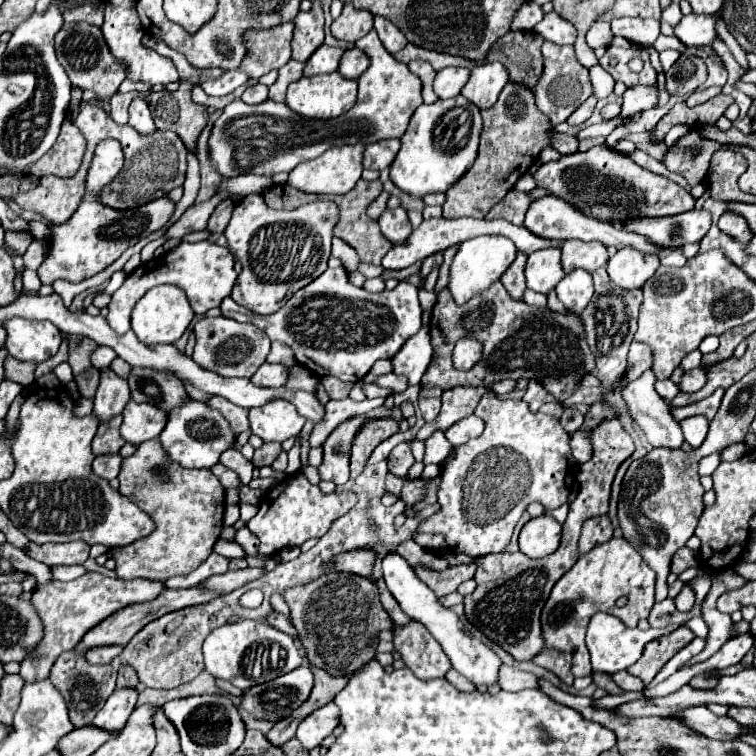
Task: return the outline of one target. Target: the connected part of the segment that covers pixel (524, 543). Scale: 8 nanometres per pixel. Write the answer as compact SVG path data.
M540 515L530 519L520 531L520 551L528 557L544 557L558 549L562 537L562 525L552 515Z

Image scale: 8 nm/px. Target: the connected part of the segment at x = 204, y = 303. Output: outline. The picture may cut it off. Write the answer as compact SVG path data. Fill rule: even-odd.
M182 241L176 249L164 253L164 255L160 255L160 257L148 261L148 263L142 263L136 271L132 271L126 277L122 287L118 291L114 291L114 295L112 295L106 319L116 333L130 331L130 313L132 313L134 305L138 303L138 299L148 289L162 285L162 283L170 283L170 285L184 289L194 313L198 317L204 317L204 313L208 309L220 307L222 299L232 293L234 281L236 281L234 259L232 259L232 253L226 247L220 247L220 245L210 243L210 241L200 241L200 243L184 243Z

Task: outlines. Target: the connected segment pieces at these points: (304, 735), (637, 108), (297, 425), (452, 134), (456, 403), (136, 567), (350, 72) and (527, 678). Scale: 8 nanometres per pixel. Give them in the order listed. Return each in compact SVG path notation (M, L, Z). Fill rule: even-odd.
M328 703L320 709L316 709L314 713L310 713L300 725L298 725L298 733L296 737L300 739L304 749L314 749L316 745L322 743L322 739L326 739L336 725L340 723L340 713L338 707L334 703Z
M636 85L636 87L628 87L626 93L622 95L624 103L622 103L622 115L630 113L642 113L648 109L658 107L658 85Z
M282 399L250 409L250 427L264 443L282 443L290 437L296 437L304 423L306 419L298 415L294 405Z
M466 97L438 99L432 105L420 105L402 135L402 147L390 165L390 179L396 187L412 197L424 197L426 193L444 193L454 181L458 181L474 163L478 155L478 139L482 131L480 109Z
M458 385L454 389L444 391L442 393L442 411L440 411L440 415L436 417L436 421L426 423L418 431L418 439L426 441L436 429L446 431L456 421L472 415L476 405L478 405L478 399L484 395L484 391L488 391L488 389L486 387L464 387L464 385Z
M150 439L138 445L132 457L124 459L118 479L120 479L120 493L136 501L136 505L146 513L150 513L150 517L156 523L154 533L150 533L148 537L134 541L132 545L112 549L116 559L116 573L120 579L130 581L140 577L140 579L164 581L166 577L174 575L188 575L208 559L208 555L214 549L214 543L220 537L222 513L224 513L224 487L210 469L186 469L176 461L170 461L170 457L166 457L166 451L162 449L158 439Z
M352 47L344 51L338 71L348 79L358 79L368 67L370 67L370 59L366 57L366 53L362 53L358 47Z
M500 665L498 671L498 685L506 691L522 691L522 689L536 689L536 675L528 673L528 671L520 671L516 667L508 667L508 665Z

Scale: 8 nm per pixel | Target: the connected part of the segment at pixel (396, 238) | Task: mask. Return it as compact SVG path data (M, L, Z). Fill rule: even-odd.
M396 207L396 209L386 209L380 217L378 217L378 225L382 229L382 235L390 241L390 243L404 243L412 231L412 225L408 221L406 209Z

